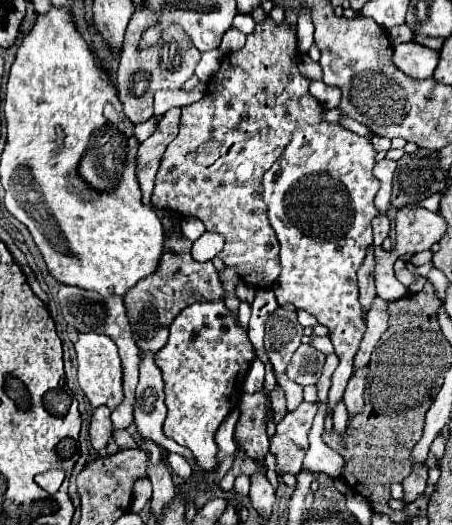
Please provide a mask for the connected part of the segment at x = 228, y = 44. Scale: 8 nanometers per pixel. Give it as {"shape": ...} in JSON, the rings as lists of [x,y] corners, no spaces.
{"shape":[[[230,28],[230,30],[226,32],[222,44],[220,44],[220,50],[222,50],[224,54],[232,54],[232,52],[240,50],[240,48],[244,46],[244,42],[246,42],[246,34],[240,32],[240,30],[236,30],[236,28]]]}

